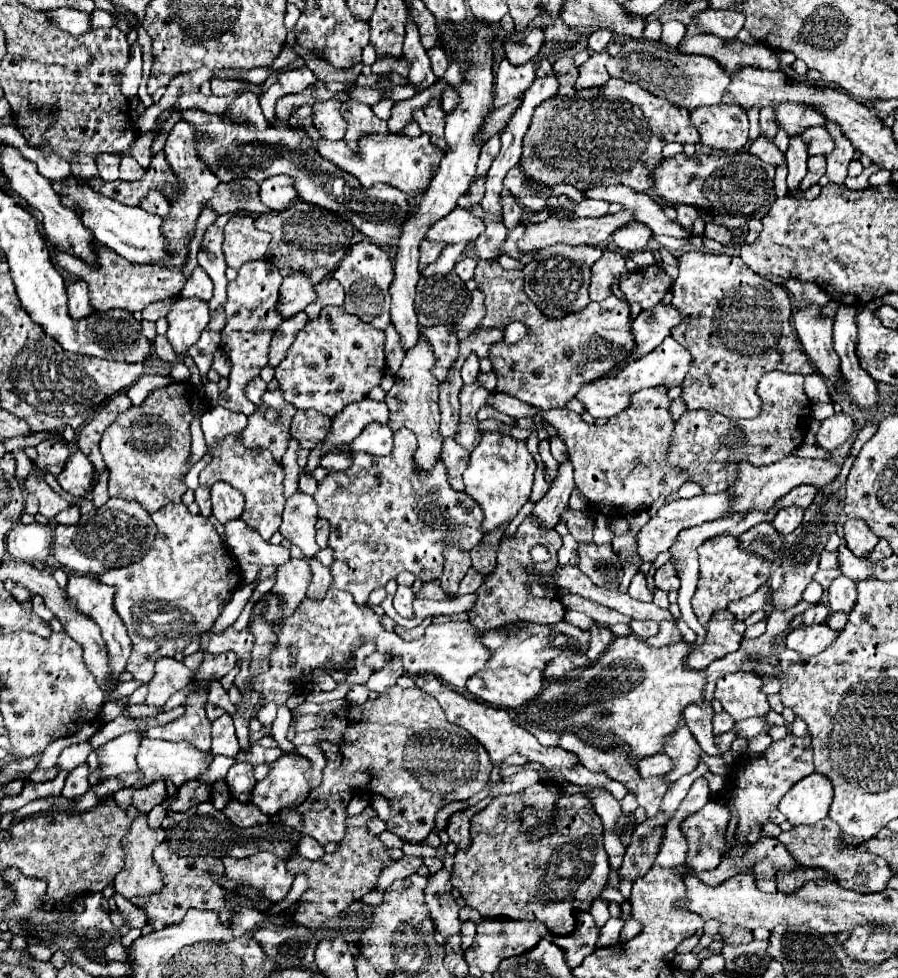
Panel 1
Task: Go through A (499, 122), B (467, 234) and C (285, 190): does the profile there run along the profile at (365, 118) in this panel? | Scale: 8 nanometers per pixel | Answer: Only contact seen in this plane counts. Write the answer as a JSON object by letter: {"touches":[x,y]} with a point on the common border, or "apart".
{"A":"apart","B":"apart","C":"apart"}

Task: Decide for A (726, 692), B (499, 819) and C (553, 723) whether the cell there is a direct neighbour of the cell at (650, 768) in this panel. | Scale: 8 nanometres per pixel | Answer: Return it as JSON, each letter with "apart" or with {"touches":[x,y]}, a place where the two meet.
{"A":"apart","B":"apart","C":{"touches":[648,755]}}

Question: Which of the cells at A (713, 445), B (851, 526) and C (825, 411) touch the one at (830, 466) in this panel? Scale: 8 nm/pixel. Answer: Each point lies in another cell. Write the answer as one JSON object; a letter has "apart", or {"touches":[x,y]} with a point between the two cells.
{"A":{"touches":[754,465]},"B":"apart","C":"apart"}

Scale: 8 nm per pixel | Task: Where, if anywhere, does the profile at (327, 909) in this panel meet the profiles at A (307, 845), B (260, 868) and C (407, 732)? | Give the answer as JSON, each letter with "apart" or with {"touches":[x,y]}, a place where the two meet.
{"A":{"touches":[310,859]},"B":{"touches":[288,868]},"C":{"touches":[346,829]}}

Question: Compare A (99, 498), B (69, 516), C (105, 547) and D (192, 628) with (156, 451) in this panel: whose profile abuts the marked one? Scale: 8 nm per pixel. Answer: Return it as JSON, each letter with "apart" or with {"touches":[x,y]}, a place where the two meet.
{"A":{"touches":[107,484]},"B":"apart","C":{"touches":[130,500]},"D":{"touches":[164,506]}}

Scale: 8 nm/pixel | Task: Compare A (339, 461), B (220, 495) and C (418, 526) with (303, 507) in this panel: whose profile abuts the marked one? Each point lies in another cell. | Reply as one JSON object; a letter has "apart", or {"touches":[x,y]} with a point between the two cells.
{"A":"apart","B":"apart","C":{"touches":[316,505]}}

